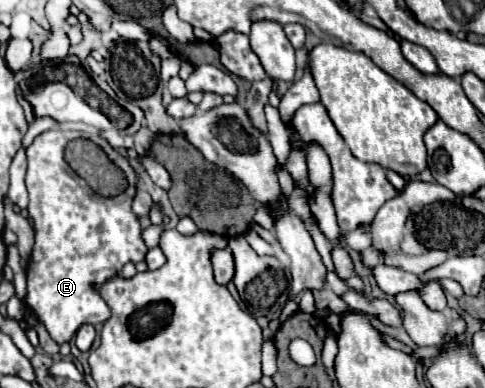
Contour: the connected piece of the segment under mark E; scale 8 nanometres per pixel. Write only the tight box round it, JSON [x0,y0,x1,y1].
[27,125,147,346]

